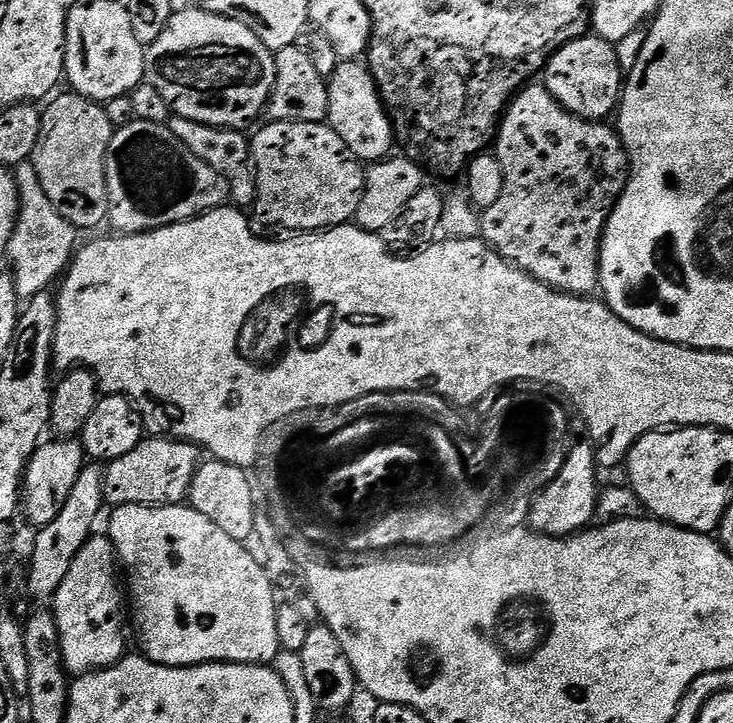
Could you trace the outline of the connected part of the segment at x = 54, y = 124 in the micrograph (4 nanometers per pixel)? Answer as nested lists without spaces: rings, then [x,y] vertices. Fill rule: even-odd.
[[[65,92],[65,96],[57,95],[51,101],[53,104],[43,109],[40,137],[31,164],[37,171],[46,198],[65,223],[76,230],[96,228],[108,219],[108,179],[104,167],[114,123],[103,103],[87,100],[79,92]]]

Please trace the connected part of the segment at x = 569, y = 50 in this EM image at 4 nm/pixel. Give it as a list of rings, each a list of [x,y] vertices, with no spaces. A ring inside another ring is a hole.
[[[595,34],[587,35],[581,40],[570,41],[565,48],[557,47],[551,53],[552,61],[549,62],[548,73],[542,76],[542,80],[549,94],[567,112],[573,112],[583,120],[604,122],[609,119],[607,116],[611,112],[613,115],[617,111],[622,99],[622,69],[613,45]]]

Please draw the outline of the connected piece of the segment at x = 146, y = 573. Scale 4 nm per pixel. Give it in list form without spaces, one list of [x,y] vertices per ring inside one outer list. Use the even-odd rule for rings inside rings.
[[[127,504],[121,508],[113,507],[112,521],[106,529],[107,535],[116,547],[116,555],[119,563],[128,571],[128,580],[132,583],[132,600],[130,596],[130,608],[136,611],[136,632],[140,635],[140,644],[143,655],[153,660],[156,664],[165,664],[171,668],[189,668],[195,664],[263,664],[271,665],[276,655],[281,650],[278,642],[278,622],[276,621],[276,610],[278,607],[278,592],[273,587],[267,574],[265,565],[255,560],[247,552],[241,541],[230,538],[223,530],[218,530],[210,518],[198,514],[190,506],[149,506],[147,504]]]

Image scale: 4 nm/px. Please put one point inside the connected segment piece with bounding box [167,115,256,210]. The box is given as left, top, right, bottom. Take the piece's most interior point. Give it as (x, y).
(226, 149)

